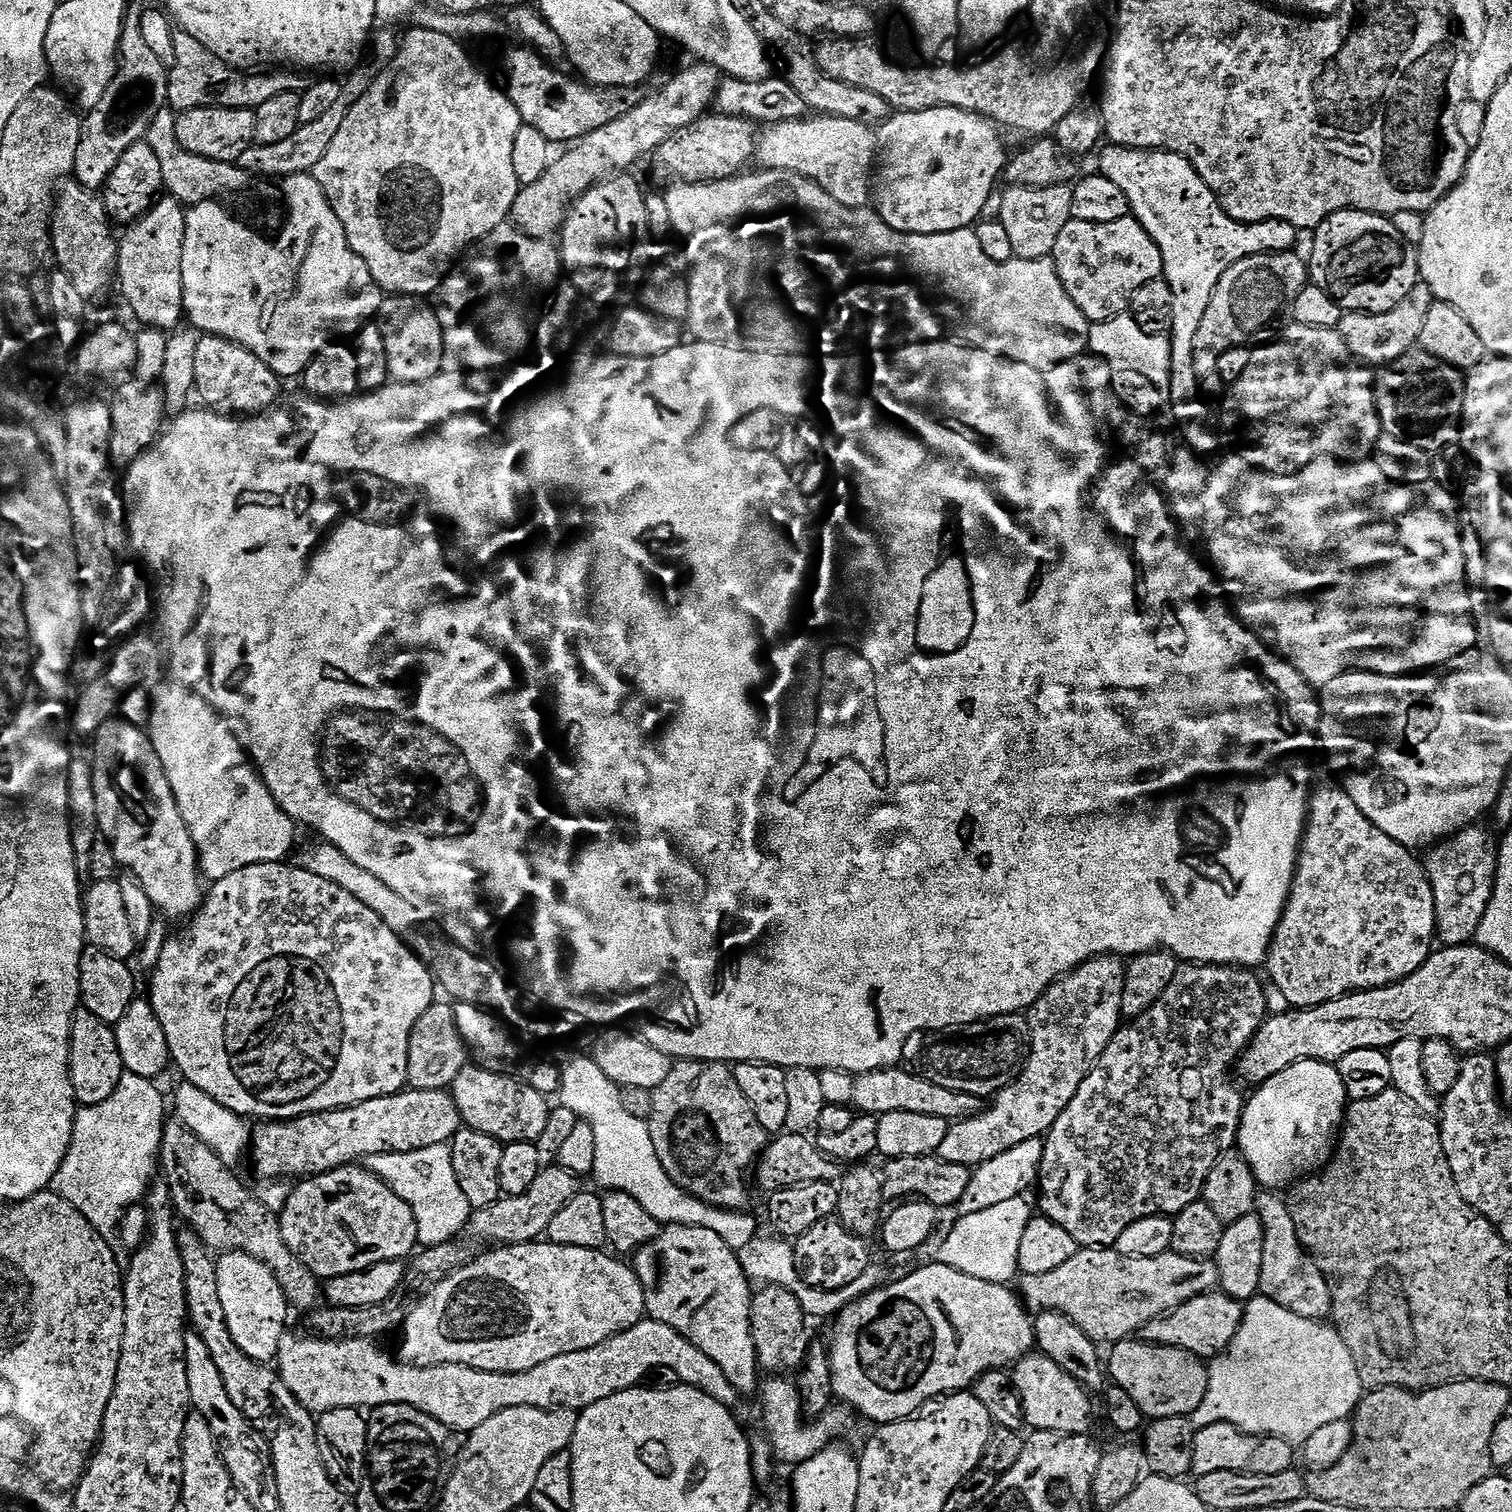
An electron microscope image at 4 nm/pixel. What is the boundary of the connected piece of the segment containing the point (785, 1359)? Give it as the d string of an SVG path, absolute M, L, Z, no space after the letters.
M770 1284L753 1291L749 1320L756 1362L761 1373L768 1372L764 1374L772 1378L784 1378L802 1367L810 1343L808 1337L810 1320L802 1310L798 1298L794 1298L794 1294L790 1294L788 1288Z

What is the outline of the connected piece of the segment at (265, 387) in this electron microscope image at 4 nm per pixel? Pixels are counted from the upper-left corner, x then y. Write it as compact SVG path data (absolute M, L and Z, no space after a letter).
M201 335L198 342L198 354L194 358L194 389L195 395L200 396L200 400L205 409L218 412L221 416L254 416L263 414L275 407L280 396L281 377L274 374L274 370L270 370L270 366L266 366L266 362L262 362L262 358L258 358L258 354L254 354L250 350L246 350L242 345L230 342L221 336Z

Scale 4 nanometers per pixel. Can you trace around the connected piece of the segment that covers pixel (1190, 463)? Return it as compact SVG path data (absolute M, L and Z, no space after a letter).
M1180 450L1173 455L1172 467L1167 469L1163 477L1164 484L1162 483L1168 506L1181 533L1189 541L1196 540L1199 536L1204 539L1204 544L1208 547L1207 559L1218 573L1234 605L1236 615L1243 620L1246 627L1259 636L1267 648L1279 654L1282 659L1288 660L1290 666L1294 666L1294 670L1298 670L1298 674L1302 674L1302 678L1306 678L1308 684L1322 686L1338 678L1338 674L1347 672L1406 676L1417 670L1436 670L1477 647L1476 628L1472 625L1471 618L1464 615L1470 611L1482 630L1487 629L1491 620L1491 597L1485 586L1486 544L1478 532L1470 527L1465 527L1460 537L1461 521L1456 521L1454 517L1444 513L1452 512L1455 508L1457 511L1458 508L1457 497L1449 489L1435 482L1421 484L1419 488L1411 488L1409 484L1392 484L1371 459L1345 462L1321 458L1310 462L1310 466L1295 472L1293 476L1275 476L1269 472L1262 472L1259 468L1252 468L1239 454L1232 454L1225 460L1218 461L1213 468L1207 468L1204 464L1207 463L1202 462L1201 457L1191 450Z

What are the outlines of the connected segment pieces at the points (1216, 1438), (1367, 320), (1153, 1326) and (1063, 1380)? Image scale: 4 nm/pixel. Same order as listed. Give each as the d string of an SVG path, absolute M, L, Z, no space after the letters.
M1218 1422L1196 1430L1194 1438L1193 1477L1202 1474L1214 1474L1218 1470L1234 1470L1234 1474L1282 1474L1282 1470L1290 1470L1298 1460L1297 1449L1286 1438L1278 1438L1275 1434L1259 1432L1243 1432L1238 1426Z
M1418 283L1394 310L1378 314L1366 312L1347 312L1340 320L1340 337L1346 342L1349 353L1365 366L1387 366L1393 364L1402 354L1413 351L1419 345L1422 326L1430 314L1434 297L1430 286Z
M1213 1290L1206 1294L1198 1294L1190 1298L1190 1302L1182 1302L1172 1312L1154 1318L1145 1328L1141 1328L1138 1336L1145 1344L1154 1344L1158 1348L1177 1348L1194 1354L1199 1360L1211 1362L1222 1355L1234 1342L1234 1334L1238 1334L1238 1326L1242 1326L1244 1304L1230 1298L1225 1292Z
M1038 1350L1016 1361L1010 1372L1011 1386L1021 1400L1024 1422L1038 1432L1060 1432L1063 1436L1082 1436L1091 1433L1092 1400L1089 1389L1079 1384L1058 1362L1050 1362Z

